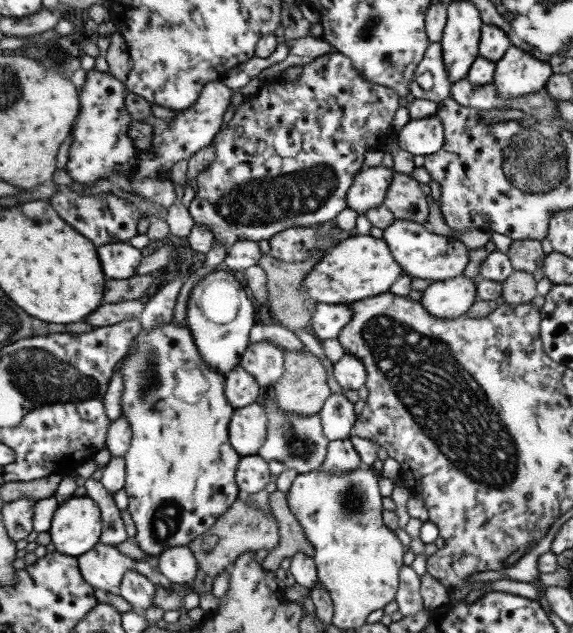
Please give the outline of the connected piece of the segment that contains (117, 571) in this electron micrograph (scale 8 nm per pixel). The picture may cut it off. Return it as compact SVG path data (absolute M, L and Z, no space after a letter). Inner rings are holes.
M102 542L97 544L91 552L78 557L78 561L84 581L94 588L113 594L120 595L121 583L129 569L136 569L152 580L155 585L160 585L166 590L171 590L173 586L164 573L157 571L149 561L137 561L121 553L117 546Z

